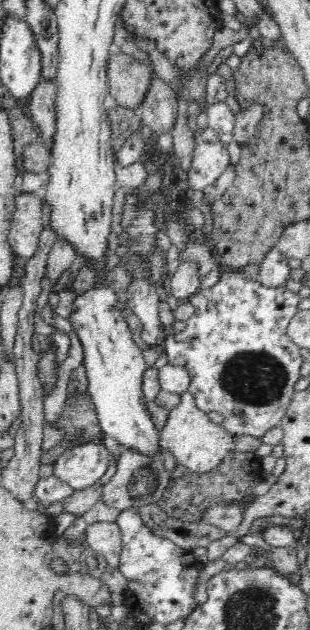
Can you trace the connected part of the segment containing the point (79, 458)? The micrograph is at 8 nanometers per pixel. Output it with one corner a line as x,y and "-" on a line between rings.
88,443
68,448
52,463
53,475
66,482
72,491
94,485
110,467
110,453
104,444

